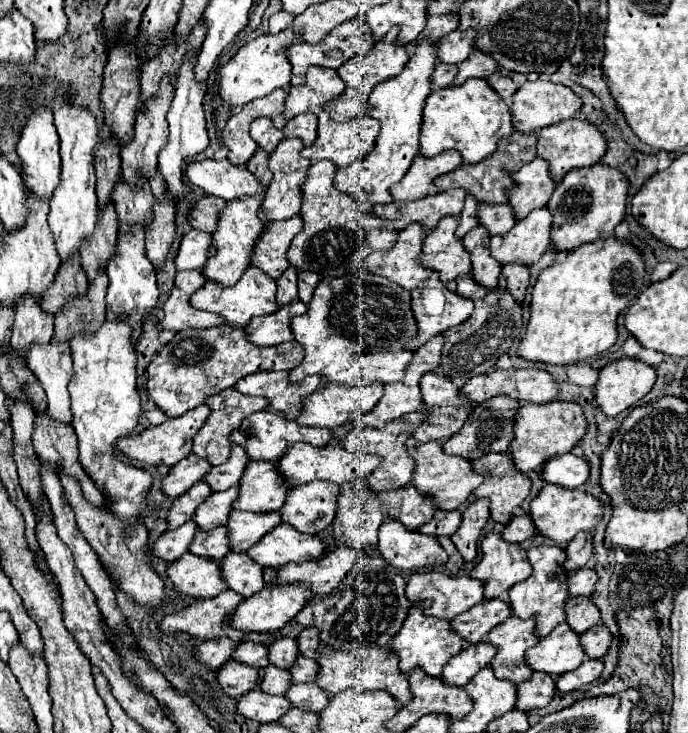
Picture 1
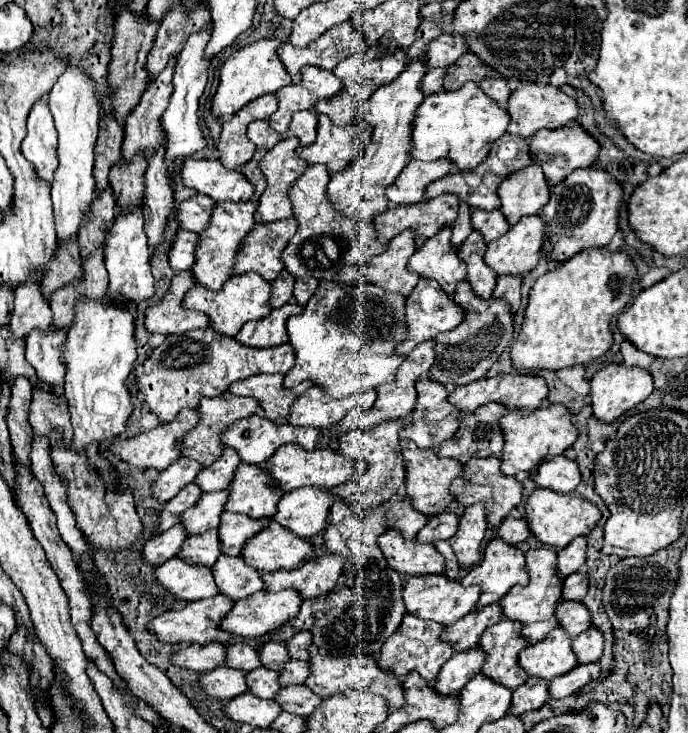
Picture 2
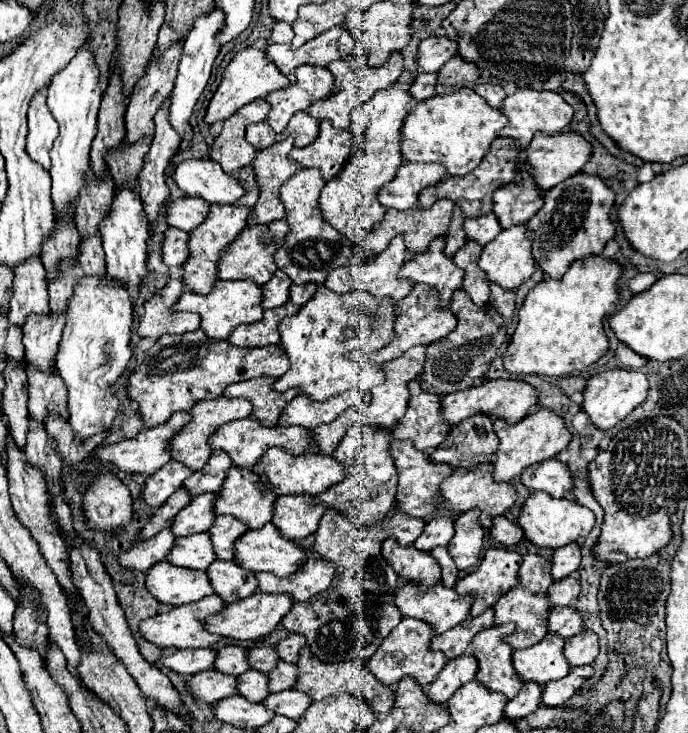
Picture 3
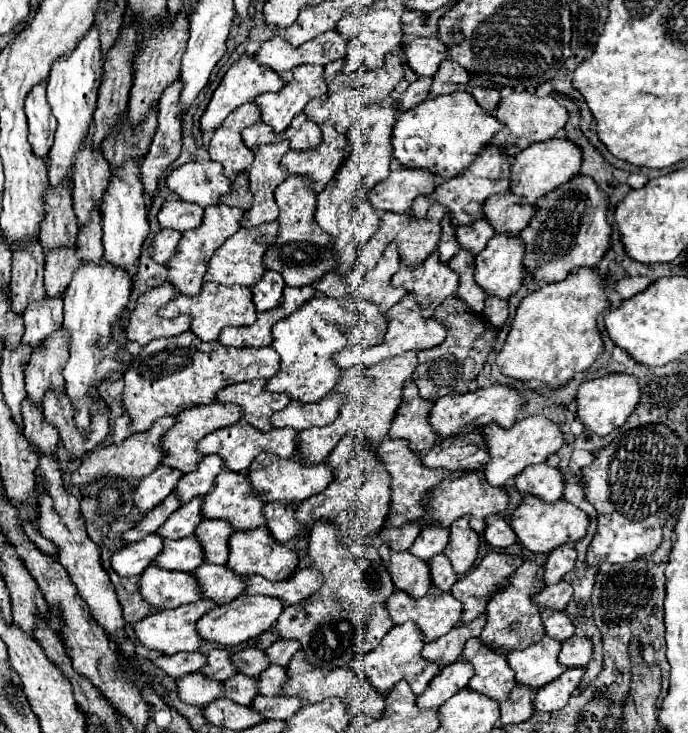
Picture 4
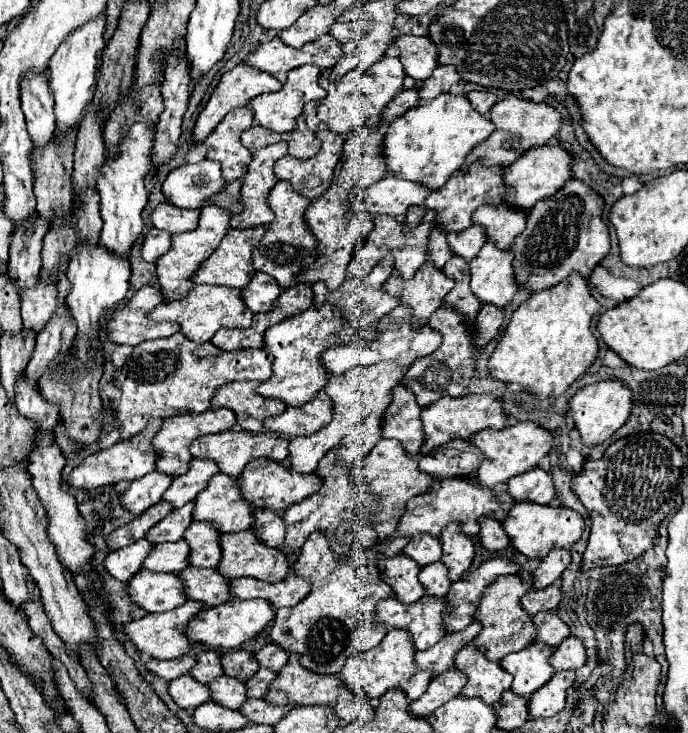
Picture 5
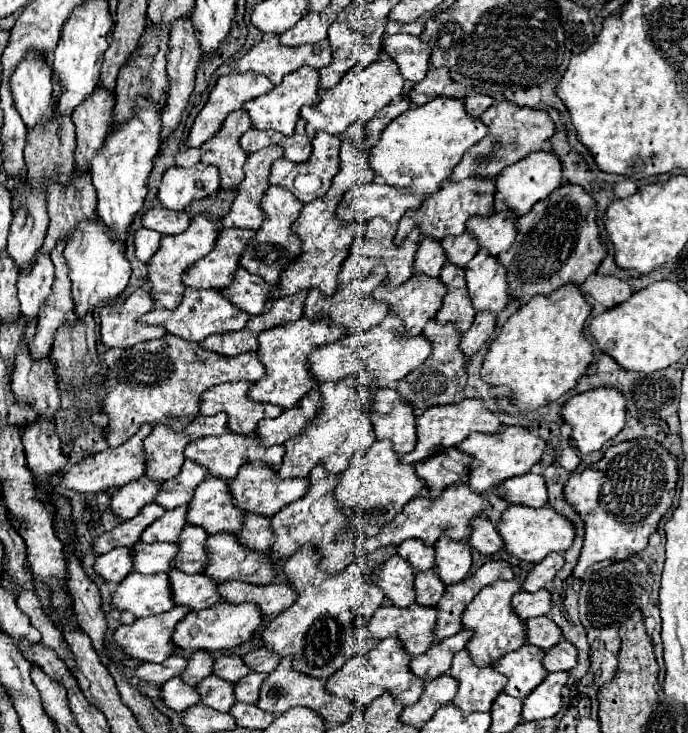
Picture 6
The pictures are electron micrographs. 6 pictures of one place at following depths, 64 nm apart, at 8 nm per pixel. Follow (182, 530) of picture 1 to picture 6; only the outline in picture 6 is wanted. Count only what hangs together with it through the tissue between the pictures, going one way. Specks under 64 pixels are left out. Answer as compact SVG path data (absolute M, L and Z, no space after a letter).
M114 548L112 552L98 556L94 568L104 580L120 584L120 580L132 572L132 548Z

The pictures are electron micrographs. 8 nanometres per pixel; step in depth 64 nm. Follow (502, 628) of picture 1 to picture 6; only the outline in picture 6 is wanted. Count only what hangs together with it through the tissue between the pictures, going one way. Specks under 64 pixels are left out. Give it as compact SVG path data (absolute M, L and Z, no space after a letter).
M460 650L454 654L450 676L458 678L460 682L458 694L452 702L462 708L464 716L474 710L488 712L492 700L496 700L496 696L504 690L506 684L504 676L498 676L492 666L476 666L468 650Z

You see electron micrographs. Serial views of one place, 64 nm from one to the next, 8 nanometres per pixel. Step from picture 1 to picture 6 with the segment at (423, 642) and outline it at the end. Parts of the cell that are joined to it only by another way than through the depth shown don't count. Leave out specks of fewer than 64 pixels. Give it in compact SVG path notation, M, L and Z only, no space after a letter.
M388 636L384 640L380 640L380 644L370 650L368 654L362 656L354 656L350 658L334 676L328 678L326 688L334 694L334 696L346 696L352 702L356 702L356 706L368 706L372 700L376 700L378 696L382 696L386 690L390 690L396 700L404 706L414 704L422 690L424 690L424 680L420 680L420 676L416 676L410 668L410 656L404 652L404 646L400 644L398 636Z

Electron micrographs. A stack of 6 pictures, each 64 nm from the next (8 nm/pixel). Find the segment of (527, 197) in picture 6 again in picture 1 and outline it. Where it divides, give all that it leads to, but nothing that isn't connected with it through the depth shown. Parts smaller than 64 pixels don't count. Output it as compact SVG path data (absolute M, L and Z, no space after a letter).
M584 118L556 122L538 132L538 156L550 162L550 174L556 184L564 178L564 174L568 170L592 166L592 164L600 162L600 158L606 154L606 150L608 150L608 140L604 138L602 130Z

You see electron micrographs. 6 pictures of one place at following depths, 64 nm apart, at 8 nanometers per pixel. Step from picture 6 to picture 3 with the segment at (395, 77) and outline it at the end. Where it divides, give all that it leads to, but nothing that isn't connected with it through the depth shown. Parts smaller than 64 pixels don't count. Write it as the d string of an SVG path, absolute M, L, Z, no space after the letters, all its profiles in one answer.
M394 52L394 56L390 56L382 66L372 68L372 66L358 66L358 56L346 56L342 60L336 60L332 64L328 64L328 70L334 74L334 86L336 86L336 96L328 96L324 100L314 102L306 112L318 120L328 118L332 122L332 126L336 128L348 128L350 126L350 114L352 110L356 110L358 106L362 106L364 102L368 102L374 92L384 90L388 86L392 86L400 74L404 72L404 58L400 52Z

